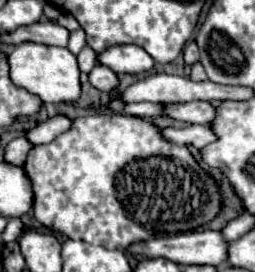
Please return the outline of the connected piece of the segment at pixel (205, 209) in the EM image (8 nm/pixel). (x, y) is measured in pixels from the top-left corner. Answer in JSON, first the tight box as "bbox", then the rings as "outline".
{"bbox":[24,114,222,248],"outline":[[[94,114],[94,116],[86,116],[86,118],[76,118],[72,124],[72,130],[68,130],[68,134],[60,134],[60,138],[56,138],[50,144],[42,144],[42,146],[32,146],[32,150],[28,152],[24,170],[32,182],[32,190],[34,190],[34,216],[40,224],[44,224],[46,228],[52,228],[56,232],[66,234],[72,240],[82,240],[94,246],[104,246],[104,248],[128,248],[134,242],[140,240],[150,240],[150,238],[160,238],[164,234],[176,234],[176,232],[188,232],[188,230],[196,230],[208,222],[212,222],[220,210],[222,210],[222,194],[220,194],[220,186],[218,182],[206,174],[206,170],[196,162],[196,158],[192,156],[188,146],[178,146],[172,144],[170,140],[164,138],[164,130],[144,118],[136,118],[136,116],[126,116],[126,114]]]}

